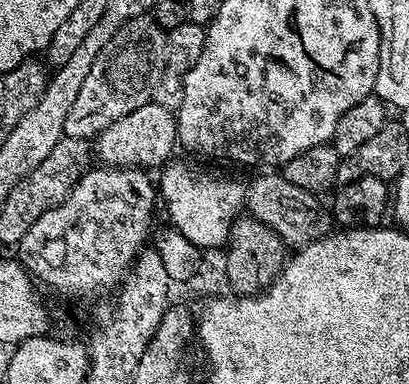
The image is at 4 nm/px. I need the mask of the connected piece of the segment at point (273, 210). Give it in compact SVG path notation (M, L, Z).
M263 172L255 183L250 183L246 205L250 217L264 222L288 247L302 248L328 233L327 218L318 197L308 190L297 188L285 180L282 173Z

